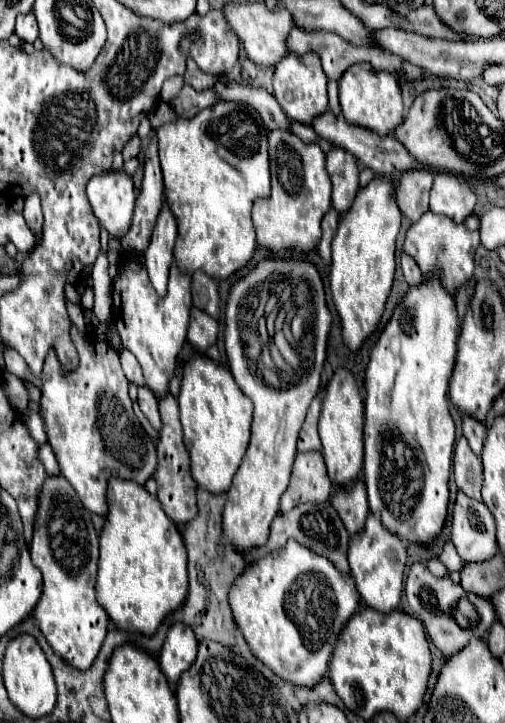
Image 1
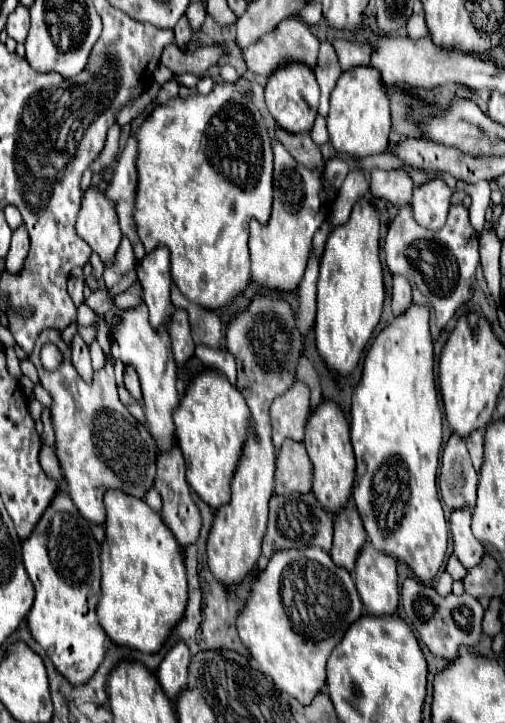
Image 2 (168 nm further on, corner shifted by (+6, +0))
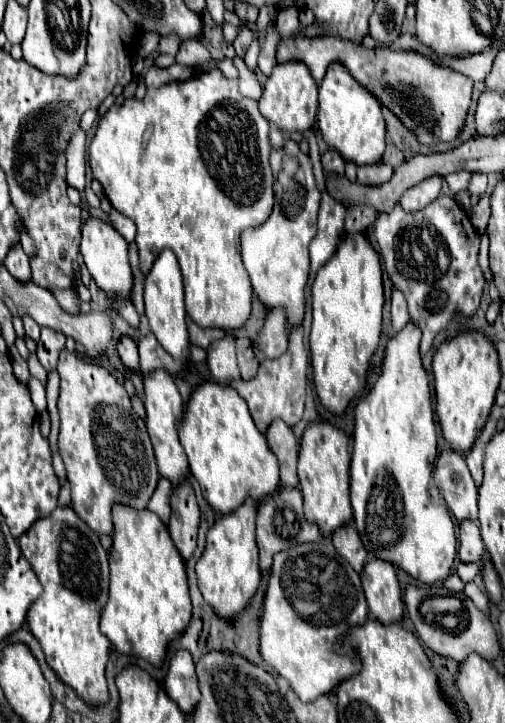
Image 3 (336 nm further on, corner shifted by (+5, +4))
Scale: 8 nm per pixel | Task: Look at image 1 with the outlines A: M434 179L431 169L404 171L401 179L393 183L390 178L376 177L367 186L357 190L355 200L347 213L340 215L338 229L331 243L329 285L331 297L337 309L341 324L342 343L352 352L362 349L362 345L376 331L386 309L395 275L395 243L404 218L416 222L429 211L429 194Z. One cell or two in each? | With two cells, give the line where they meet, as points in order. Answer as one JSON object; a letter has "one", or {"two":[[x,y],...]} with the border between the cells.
{"A":{"two":[[394,183],[393,197],[404,217]]}}

